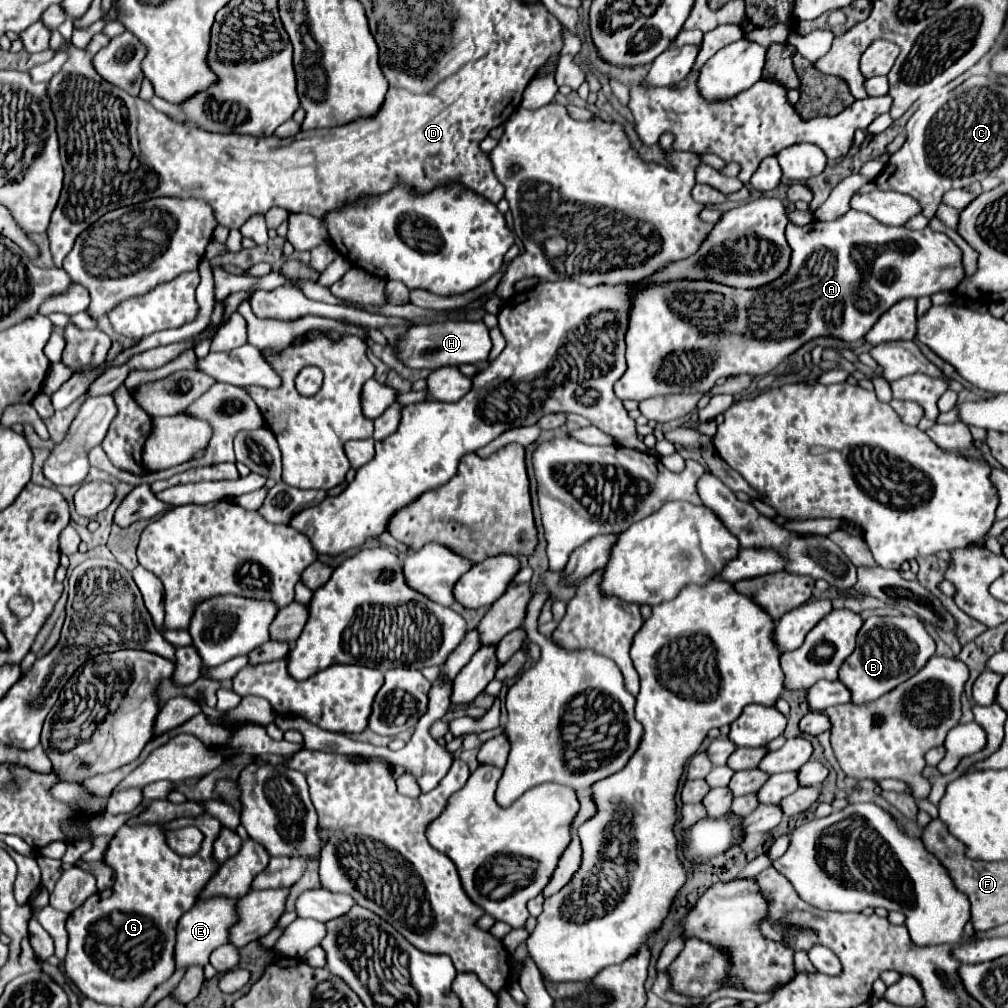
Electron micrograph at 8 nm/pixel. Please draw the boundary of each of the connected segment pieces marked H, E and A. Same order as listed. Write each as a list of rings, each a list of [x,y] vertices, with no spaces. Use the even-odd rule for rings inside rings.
[[[446,319],[434,323],[416,323],[408,327],[408,331],[398,337],[394,351],[396,357],[410,369],[440,369],[446,365],[462,365],[470,363],[476,365],[488,359],[492,349],[492,341],[488,335],[488,327],[482,321],[460,321],[460,319]]]
[[[210,897],[210,899],[198,899],[194,903],[194,907],[182,915],[176,931],[176,967],[190,967],[190,965],[208,965],[208,957],[210,953],[228,943],[228,935],[230,929],[236,925],[238,921],[238,913],[236,913],[236,899],[230,897]]]
[[[854,209],[836,221],[812,221],[804,227],[788,223],[786,241],[792,249],[790,267],[786,275],[766,287],[736,289],[692,279],[676,279],[650,289],[638,287],[630,299],[630,325],[626,331],[628,369],[614,385],[616,397],[640,403],[658,395],[708,393],[720,377],[744,373],[764,377],[810,339],[832,335],[846,343],[858,341],[900,299],[954,291],[964,279],[962,251],[946,233],[936,233],[928,227],[922,231],[888,227]]]

